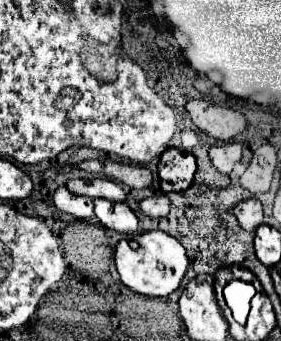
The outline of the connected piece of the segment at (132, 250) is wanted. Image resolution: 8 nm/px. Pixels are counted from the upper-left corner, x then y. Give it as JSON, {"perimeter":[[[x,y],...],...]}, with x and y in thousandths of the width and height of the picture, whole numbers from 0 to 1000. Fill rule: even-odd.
{"perimeter":[[[527,677],[463,707],[441,701],[413,724],[413,789],[434,830],[456,848],[527,871],[591,871],[619,859],[662,806],[669,771],[676,765],[648,713],[584,677]]]}

